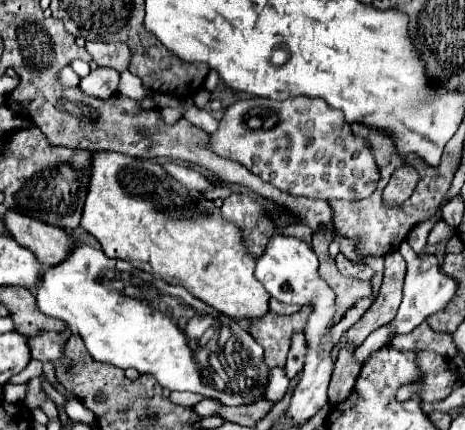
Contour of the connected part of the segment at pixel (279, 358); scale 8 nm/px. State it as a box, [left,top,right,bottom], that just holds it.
[249,307,311,367]

